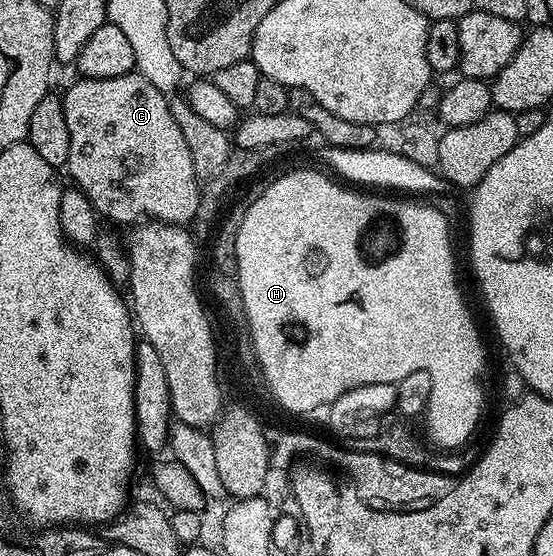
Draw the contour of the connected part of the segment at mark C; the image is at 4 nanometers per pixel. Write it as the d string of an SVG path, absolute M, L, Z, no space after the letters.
M137 71L117 75L109 79L93 79L92 77L83 77L78 79L68 87L64 93L61 93L63 110L65 111L65 124L69 127L69 159L65 166L65 172L72 177L74 184L87 196L89 203L93 203L96 213L100 218L116 221L119 225L134 226L144 219L154 219L162 221L164 225L186 226L187 221L196 220L195 212L199 206L199 195L201 192L200 182L193 171L193 155L189 155L189 147L185 143L185 138L181 136L181 127L177 127L177 119L173 119L170 100L149 79L145 79Z

